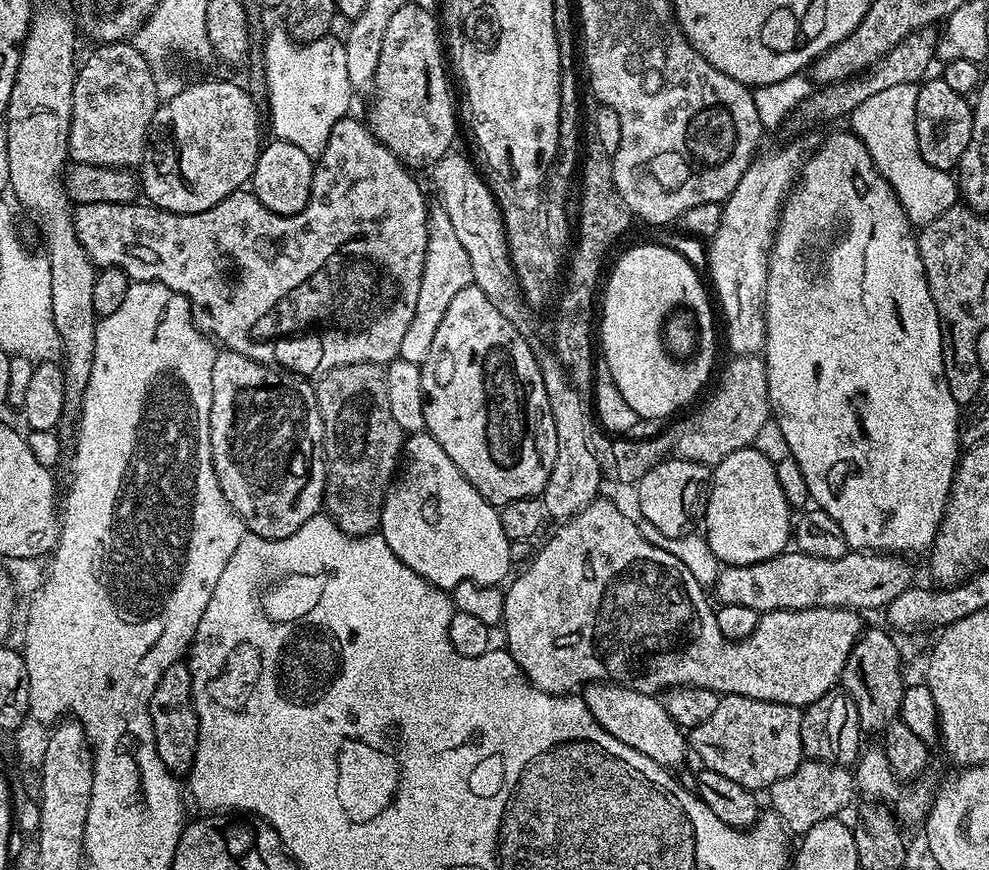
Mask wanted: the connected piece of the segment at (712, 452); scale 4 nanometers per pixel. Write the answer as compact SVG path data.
M758 354L755 356L738 356L729 359L729 361L720 378L717 377L718 388L712 396L707 398L700 410L689 411L686 414L689 415L678 422L674 453L681 460L689 460L709 466L720 464L727 455L734 454L736 450L751 447L755 443L758 432L762 430L762 426L771 419L772 407L769 402L768 369L764 364L763 357Z

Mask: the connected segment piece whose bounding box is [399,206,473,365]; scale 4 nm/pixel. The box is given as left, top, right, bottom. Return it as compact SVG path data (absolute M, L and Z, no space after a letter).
M440 206L433 207L428 218L428 245L426 246L422 287L418 290L418 306L414 309L414 319L410 321L410 327L406 330L405 337L402 338L399 359L418 365L423 364L426 354L430 354L434 334L437 333L442 317L446 314L446 306L450 306L458 290L471 287L473 287L473 280L470 255L466 254L466 249L454 232L450 218L444 210Z

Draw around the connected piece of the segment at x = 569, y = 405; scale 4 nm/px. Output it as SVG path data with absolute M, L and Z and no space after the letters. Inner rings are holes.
M575 390L569 391L565 395L559 395L555 398L550 399L550 410L554 414L554 430L558 434L558 454L554 454L554 466L550 470L550 478L548 479L548 481L546 482L546 486L544 487L542 499L544 501L544 509L548 511L549 517L551 517L553 521L556 519L556 522L563 522L565 520L572 519L572 517L578 515L578 513L580 513L580 511L584 507L586 507L586 505L589 504L590 501L597 499L597 497L601 495L600 480L602 481L602 473L600 467L598 466L598 458L594 458L594 450L590 446L590 429L588 429L588 416L590 420L590 408L587 403L586 405L584 405L584 400L585 397Z

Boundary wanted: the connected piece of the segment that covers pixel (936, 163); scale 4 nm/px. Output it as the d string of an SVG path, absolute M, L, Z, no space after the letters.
M928 78L918 87L916 103L916 133L918 134L918 150L930 166L943 172L952 172L966 154L966 146L970 146L972 137L972 104L968 96L958 94L951 86L946 86L943 78Z

